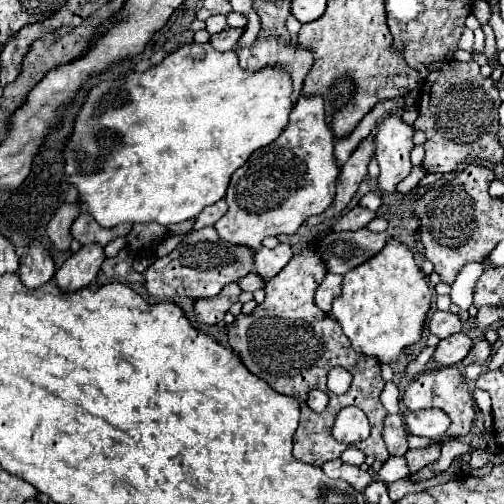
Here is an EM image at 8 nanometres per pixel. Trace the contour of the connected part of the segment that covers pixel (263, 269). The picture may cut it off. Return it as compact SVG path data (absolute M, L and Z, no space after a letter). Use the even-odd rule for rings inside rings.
M280 243L274 249L260 247L258 251L254 251L254 267L262 277L274 277L282 267L288 265L292 257L292 247L286 243Z

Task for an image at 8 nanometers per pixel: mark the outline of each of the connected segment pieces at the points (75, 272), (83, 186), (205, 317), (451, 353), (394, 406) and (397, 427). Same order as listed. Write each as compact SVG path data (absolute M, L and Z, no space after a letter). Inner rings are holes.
M98 245L80 247L80 251L68 257L64 265L56 271L54 275L56 287L64 293L74 293L78 289L88 287L94 281L102 261L104 261L102 247Z
M208 43L182 45L180 49L170 53L162 63L150 67L148 71L142 71L142 73L130 71L126 75L124 83L120 83L120 81L100 81L98 85L94 85L88 91L80 111L76 113L72 135L68 137L66 147L62 151L64 181L78 189L78 203L80 203L82 211L92 215L98 221L98 225L102 225L102 227L114 227L118 223L150 223L150 221L168 227L168 225L174 225L174 223L194 219L204 207L208 207L210 203L220 201L226 195L230 175L250 157L250 153L254 149L272 143L280 135L280 131L288 123L288 113L292 109L290 95L292 95L290 75L280 71L278 67L268 67L268 69L262 69L258 73L248 73L248 71L240 69L238 57L232 51L220 53L220 51L212 49Z
M230 283L218 295L210 299L198 299L194 303L196 319L206 325L220 323L224 319L224 313L230 309L230 305L238 301L238 295L240 295L240 287L236 283Z
M456 333L456 335L450 335L446 339L442 339L434 351L434 361L438 365L454 365L454 363L460 363L468 351L472 347L472 339L464 333Z
M388 381L384 385L380 401L382 401L382 405L386 407L388 413L398 413L400 411L400 407L398 407L398 389L396 389L396 385L392 381Z
M386 415L384 417L382 439L384 439L390 455L404 455L408 451L406 427L398 415Z

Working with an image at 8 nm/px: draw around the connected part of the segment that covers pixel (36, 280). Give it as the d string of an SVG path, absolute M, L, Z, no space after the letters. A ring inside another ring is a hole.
M32 243L32 247L26 247L24 255L20 257L18 275L28 289L38 289L40 285L48 283L54 271L54 261L40 243Z

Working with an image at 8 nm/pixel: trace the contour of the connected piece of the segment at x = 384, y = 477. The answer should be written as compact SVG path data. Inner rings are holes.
M390 457L382 469L376 473L376 477L384 483L392 483L392 481L398 481L398 479L404 479L410 475L410 467L406 463L406 457Z

